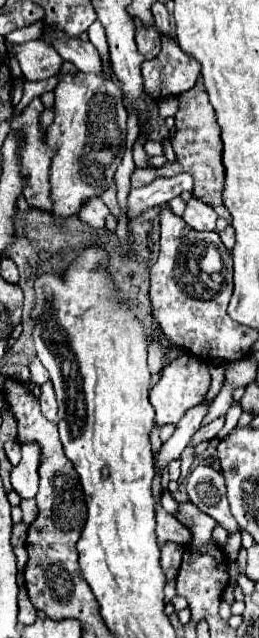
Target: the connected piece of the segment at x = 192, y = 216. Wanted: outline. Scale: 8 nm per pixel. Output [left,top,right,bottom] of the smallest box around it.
[183,199,217,231]

